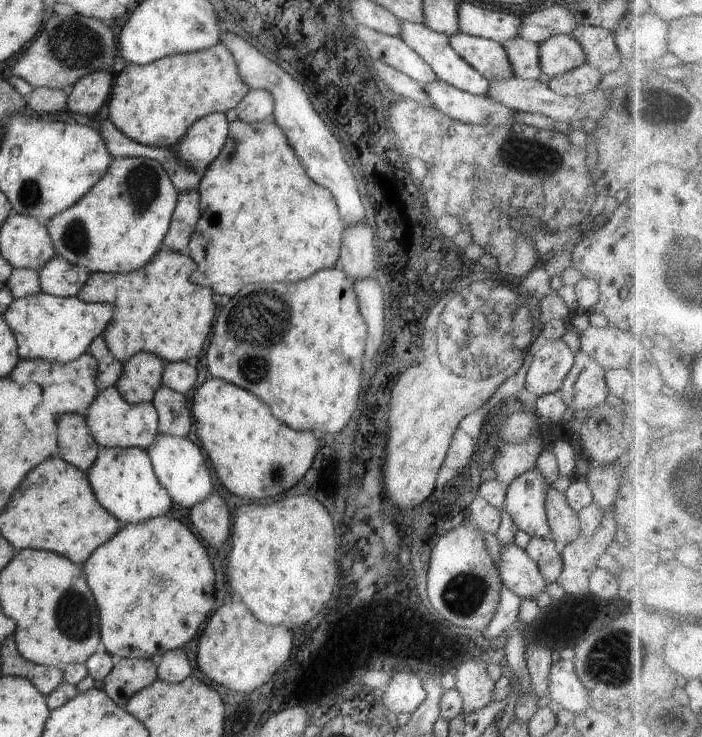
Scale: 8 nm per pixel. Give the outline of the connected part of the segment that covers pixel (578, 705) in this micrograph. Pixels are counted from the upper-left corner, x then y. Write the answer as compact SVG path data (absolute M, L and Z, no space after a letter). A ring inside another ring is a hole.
M561 659L552 664L548 676L550 700L575 714L584 713L589 704L588 691L575 673L573 661Z

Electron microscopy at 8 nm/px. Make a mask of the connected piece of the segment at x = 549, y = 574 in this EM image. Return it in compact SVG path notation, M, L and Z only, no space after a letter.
M531 537L524 548L524 552L536 562L546 584L556 582L562 572L562 556L559 548L559 544L548 540L547 537Z

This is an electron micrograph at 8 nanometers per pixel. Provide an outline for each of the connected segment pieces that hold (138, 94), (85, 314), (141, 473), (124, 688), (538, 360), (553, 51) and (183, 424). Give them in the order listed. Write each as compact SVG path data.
M218 43L206 50L168 56L148 66L126 64L116 76L116 85L108 100L109 118L130 140L146 146L168 149L184 138L184 134L196 120L210 113L225 113L230 108L235 108L249 90L238 74L234 56L224 44Z
M44 291L14 299L3 320L13 331L21 360L46 360L67 364L87 353L90 344L104 333L114 317L110 304L86 303L76 297L54 296Z
M102 447L98 459L86 474L98 503L120 523L139 524L165 516L174 504L157 480L147 450Z
M120 658L104 678L104 691L116 705L126 707L128 700L151 686L158 678L156 659Z
M547 340L532 356L525 390L529 390L537 398L544 394L558 393L574 364L574 356L575 353L568 348L564 340Z
M556 35L540 43L540 68L550 77L564 74L586 63L580 42L570 35Z
M161 386L155 393L154 404L159 417L159 434L187 437L193 425L191 406L184 394Z

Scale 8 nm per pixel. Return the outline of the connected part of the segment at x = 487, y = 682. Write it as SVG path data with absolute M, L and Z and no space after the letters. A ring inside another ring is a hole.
M474 658L456 666L454 677L456 689L463 698L463 712L466 714L472 714L488 705L498 685L488 675L485 663Z

